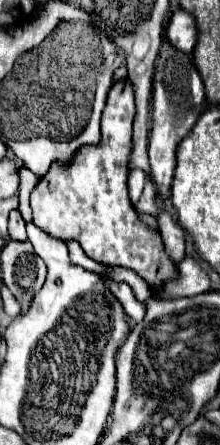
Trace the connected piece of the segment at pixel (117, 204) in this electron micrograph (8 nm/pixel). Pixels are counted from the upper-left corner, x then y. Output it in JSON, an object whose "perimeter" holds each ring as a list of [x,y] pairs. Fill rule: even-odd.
{"perimeter":[[[128,80],[116,82],[110,88],[102,112],[102,140],[94,146],[76,150],[70,164],[54,164],[46,176],[40,178],[30,196],[34,224],[60,240],[78,240],[84,252],[100,264],[114,264],[136,270],[146,278],[152,290],[174,276],[176,266],[164,252],[162,238],[150,232],[136,216],[128,198],[126,176],[134,120],[134,92]]]}

